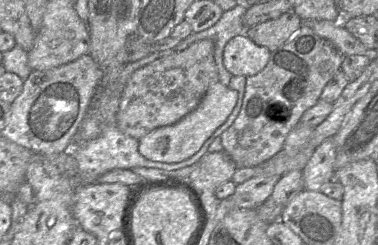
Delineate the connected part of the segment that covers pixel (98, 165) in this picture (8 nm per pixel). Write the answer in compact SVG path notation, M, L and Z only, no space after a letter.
M233 76L230 79L228 87L237 91L238 98L235 107L233 108L231 114L228 116L226 121L217 128L212 135L204 142L202 147L190 158L178 162L178 163L162 163L157 161L151 161L143 157L139 151L139 142L137 139L124 134L117 125L104 125L102 127L100 135L92 140L88 141L74 141L72 146L70 146L69 151L71 155L75 158L78 168L78 181L77 184L92 184L103 175L104 173L114 170L114 169L132 169L135 167L146 167L162 169L166 171L178 170L194 163L197 163L200 158L207 152L208 147L213 142L213 140L220 136L225 130L227 130L232 123L237 118L244 98L245 93L245 76Z

